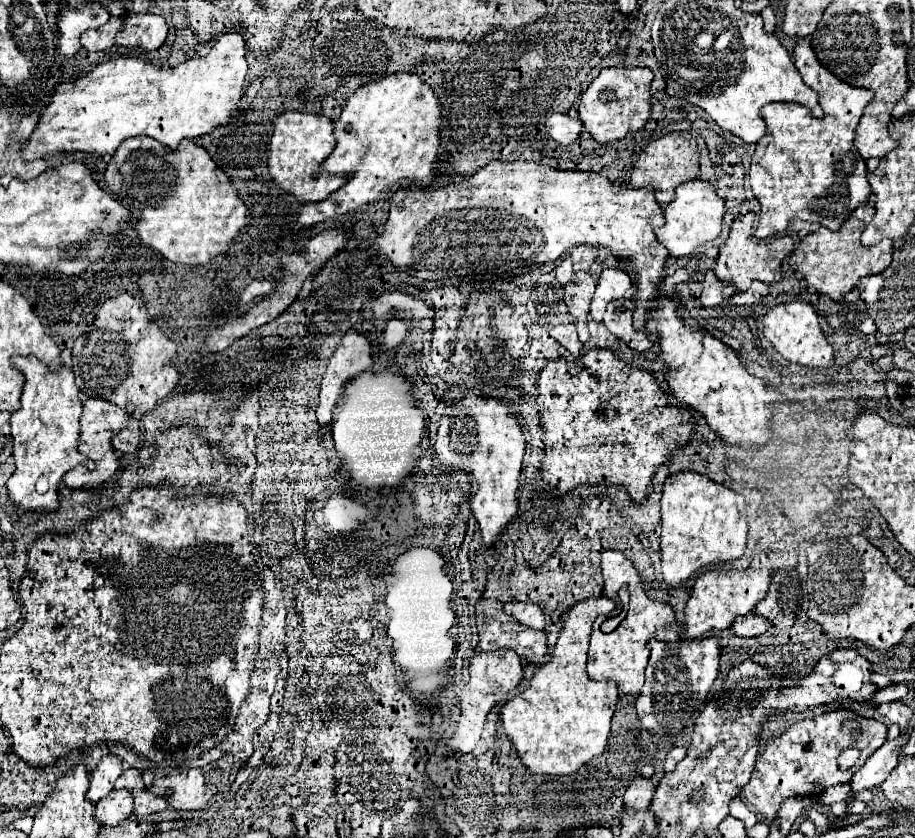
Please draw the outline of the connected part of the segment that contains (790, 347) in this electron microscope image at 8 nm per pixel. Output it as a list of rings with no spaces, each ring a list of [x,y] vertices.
[[[793,300],[779,306],[773,306],[763,316],[763,334],[775,346],[775,350],[789,362],[809,366],[809,368],[829,368],[833,366],[833,348],[825,340],[825,334],[819,328],[815,308],[809,302]]]

